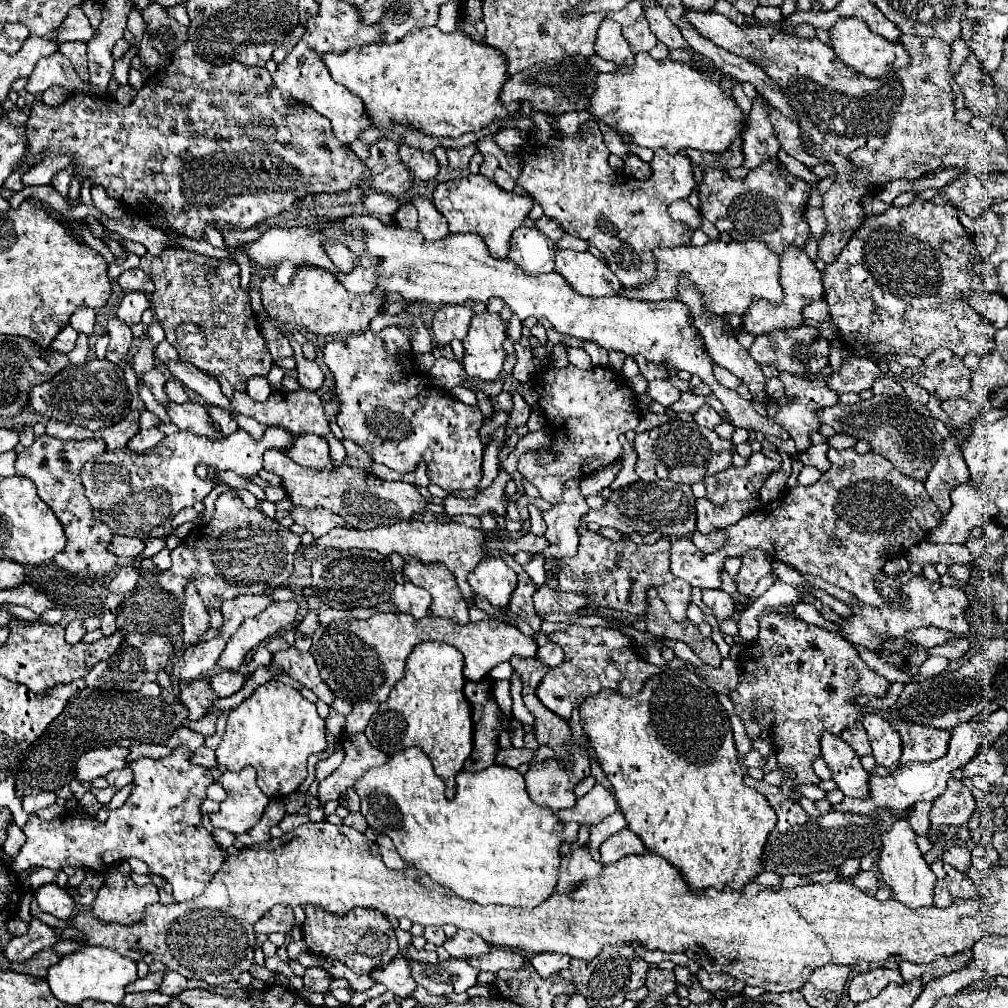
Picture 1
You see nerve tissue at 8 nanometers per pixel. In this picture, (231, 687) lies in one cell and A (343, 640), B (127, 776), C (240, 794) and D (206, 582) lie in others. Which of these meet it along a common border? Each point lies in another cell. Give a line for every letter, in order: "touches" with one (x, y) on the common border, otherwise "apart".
A: apart
B: apart
C: apart
D: apart

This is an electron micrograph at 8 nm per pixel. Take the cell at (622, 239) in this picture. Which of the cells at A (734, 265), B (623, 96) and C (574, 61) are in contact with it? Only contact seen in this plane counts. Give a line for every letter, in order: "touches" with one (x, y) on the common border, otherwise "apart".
A: touches (655, 264)
B: touches (668, 150)
C: touches (544, 112)

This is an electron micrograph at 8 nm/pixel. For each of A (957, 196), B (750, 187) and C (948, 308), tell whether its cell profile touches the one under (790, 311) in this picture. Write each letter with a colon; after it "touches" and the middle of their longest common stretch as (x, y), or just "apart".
A: apart
B: touches (792, 246)
C: touches (823, 286)

